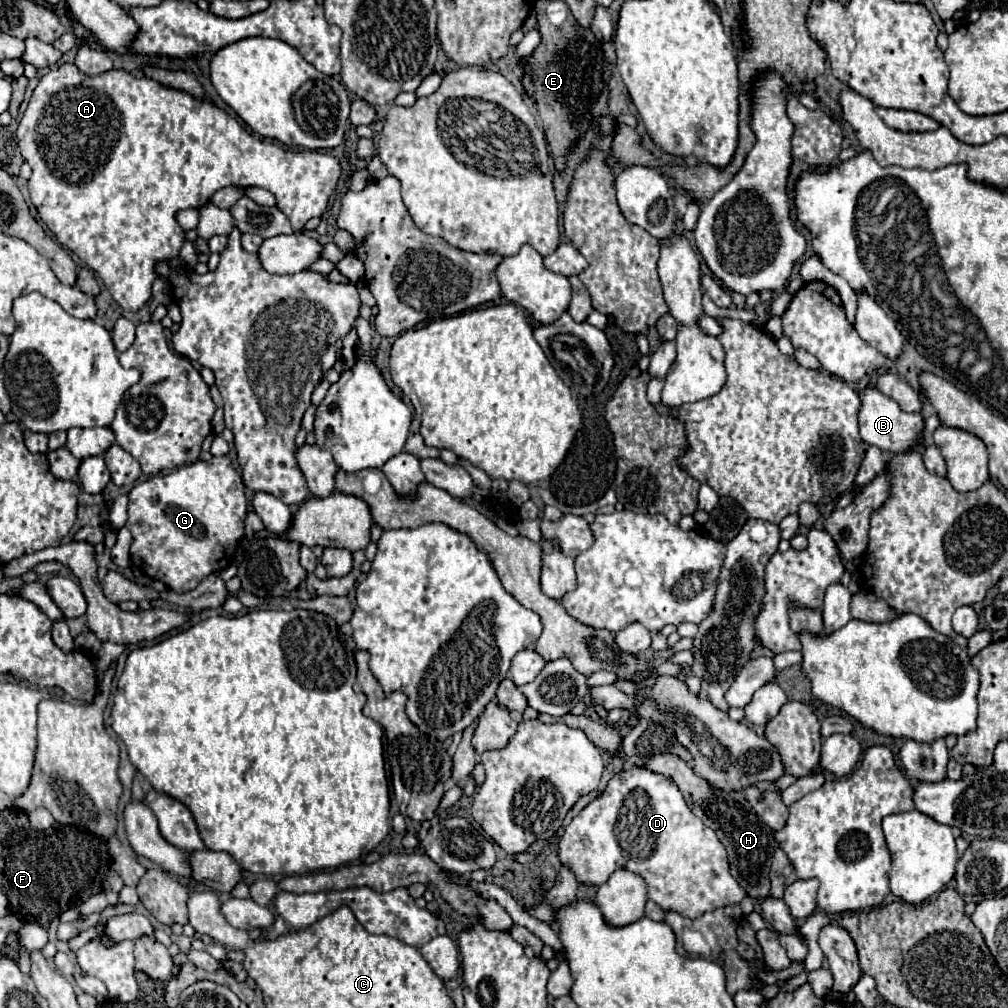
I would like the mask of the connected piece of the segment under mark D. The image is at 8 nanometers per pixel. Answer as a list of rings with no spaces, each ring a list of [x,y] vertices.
[[[646,768],[622,770],[608,780],[604,792],[582,808],[580,814],[568,824],[558,844],[558,858],[574,872],[576,880],[586,886],[600,886],[614,870],[626,868],[644,878],[648,886],[648,900],[656,902],[666,912],[674,910],[688,918],[700,918],[704,912],[712,912],[728,904],[740,904],[746,896],[742,886],[730,874],[726,848],[718,840],[716,832],[694,816],[672,778]]]

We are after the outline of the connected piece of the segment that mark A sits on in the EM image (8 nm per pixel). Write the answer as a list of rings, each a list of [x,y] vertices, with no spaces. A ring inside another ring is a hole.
[[[74,62],[52,68],[39,81],[22,114],[16,138],[22,158],[32,168],[28,190],[42,222],[62,246],[98,272],[114,300],[130,312],[140,310],[152,296],[154,264],[176,258],[184,244],[184,232],[176,222],[178,210],[202,208],[216,190],[230,184],[260,186],[276,196],[276,206],[300,232],[310,218],[324,214],[342,174],[342,166],[332,154],[290,150],[272,140],[258,140],[210,102],[200,102],[150,78],[136,78],[126,70],[88,76]]]

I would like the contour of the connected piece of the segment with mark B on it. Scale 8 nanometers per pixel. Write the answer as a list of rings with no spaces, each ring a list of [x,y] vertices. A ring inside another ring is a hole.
[[[864,388],[860,400],[862,400],[862,408],[858,414],[860,436],[868,446],[878,446],[882,452],[890,452],[890,454],[924,448],[924,444],[918,440],[924,430],[924,418],[920,412],[910,414],[910,412],[900,410],[900,406],[894,400],[886,398],[876,388]]]

